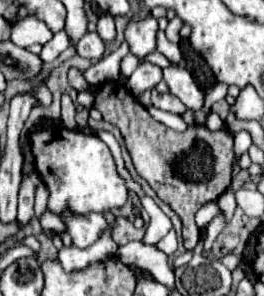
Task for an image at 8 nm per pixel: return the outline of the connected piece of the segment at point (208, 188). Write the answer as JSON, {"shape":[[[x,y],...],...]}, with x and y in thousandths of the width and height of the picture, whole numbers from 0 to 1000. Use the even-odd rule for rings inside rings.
{"shape":[[[428,284],[375,291],[375,311],[360,324],[360,351],[352,358],[390,385],[390,405],[428,412],[458,439],[458,453],[473,466],[473,486],[481,486],[481,507],[496,520],[496,541],[511,554],[519,588],[542,608],[557,608],[564,628],[587,642],[587,655],[670,716],[670,730],[693,750],[686,818],[693,818],[693,831],[708,845],[731,845],[746,811],[754,811],[754,777],[746,777],[739,743],[731,743],[739,716],[777,682],[822,676],[867,635],[867,615],[875,615],[875,561],[883,561],[883,534],[890,534],[875,439],[867,432],[837,432],[822,446],[799,446],[799,439],[784,439],[761,419],[723,419],[723,426],[708,426],[701,446],[663,446],[648,432],[633,446],[633,426],[617,426],[610,412],[572,399],[564,378],[549,372],[549,358],[534,345],[519,345],[519,331],[496,324],[496,311],[473,291],[428,291]],[[761,466],[777,466],[777,486],[792,486],[799,514],[852,520],[852,561],[814,568],[822,581],[807,588],[799,608],[777,608],[777,615],[708,615],[678,588],[670,554],[693,534],[693,520],[739,486],[739,473],[761,473]]]}

